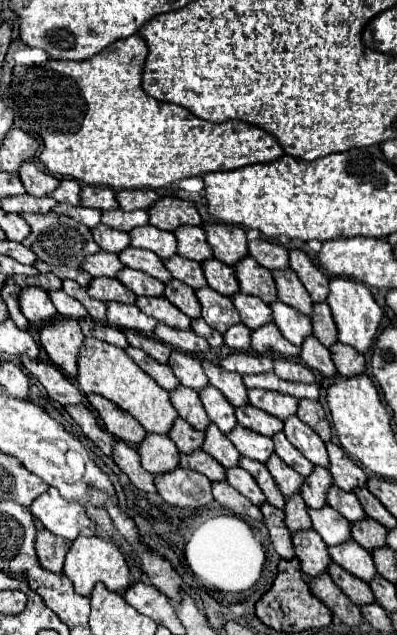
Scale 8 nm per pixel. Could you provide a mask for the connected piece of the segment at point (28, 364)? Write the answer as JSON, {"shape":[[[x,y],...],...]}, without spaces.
{"shape":[[[22,357],[20,361],[26,367],[26,371],[30,375],[34,375],[44,385],[48,395],[54,401],[58,401],[60,405],[66,407],[66,405],[82,405],[84,403],[84,395],[80,393],[80,389],[72,381],[68,381],[68,377],[54,365],[44,363],[44,361],[32,361],[28,357]]]}

